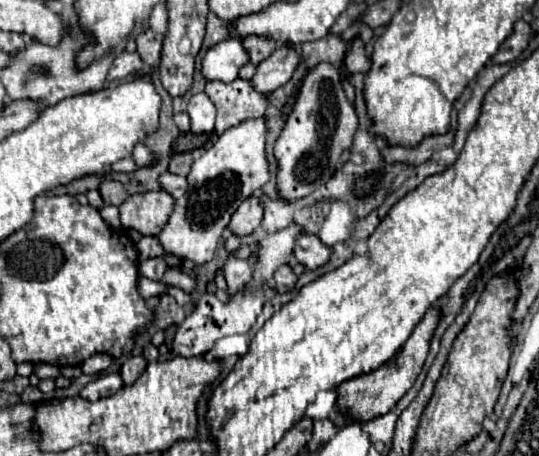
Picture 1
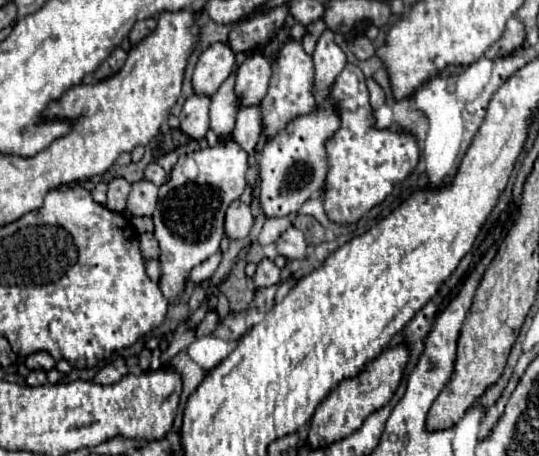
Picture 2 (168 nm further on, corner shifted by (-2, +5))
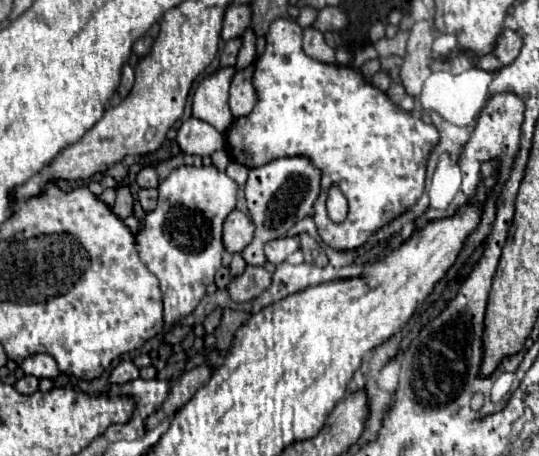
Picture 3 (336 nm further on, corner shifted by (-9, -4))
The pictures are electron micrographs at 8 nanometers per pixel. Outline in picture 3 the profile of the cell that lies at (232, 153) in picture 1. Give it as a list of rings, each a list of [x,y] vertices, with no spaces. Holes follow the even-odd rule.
[[[214,164],[200,168],[180,166],[172,170],[164,182],[160,182],[158,192],[158,208],[146,214],[146,224],[136,234],[136,248],[142,262],[160,280],[160,290],[164,294],[164,322],[174,324],[192,314],[192,310],[206,294],[206,286],[214,282],[214,274],[222,266],[222,224],[226,216],[236,208],[240,186],[226,172],[218,172]]]

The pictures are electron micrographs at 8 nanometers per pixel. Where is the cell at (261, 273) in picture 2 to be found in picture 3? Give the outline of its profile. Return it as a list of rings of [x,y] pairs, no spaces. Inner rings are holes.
[[[246,266],[244,274],[234,278],[234,282],[228,286],[228,292],[234,302],[246,302],[256,296],[260,296],[268,286],[272,284],[272,274],[264,268],[256,266]]]

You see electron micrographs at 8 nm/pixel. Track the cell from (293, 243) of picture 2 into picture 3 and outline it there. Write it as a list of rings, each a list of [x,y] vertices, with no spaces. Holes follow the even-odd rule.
[[[286,236],[286,238],[276,238],[264,244],[264,254],[272,264],[280,264],[284,262],[290,254],[294,254],[300,248],[298,238],[294,236]]]

